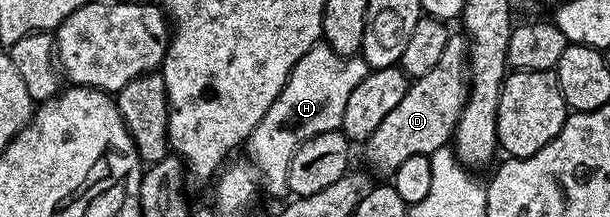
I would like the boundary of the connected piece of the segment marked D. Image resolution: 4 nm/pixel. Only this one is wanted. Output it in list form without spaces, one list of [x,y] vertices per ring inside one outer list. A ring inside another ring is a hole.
[[[461,32],[450,33],[447,48],[443,48],[443,60],[439,60],[439,64],[435,64],[435,68],[431,68],[431,72],[427,72],[427,76],[416,79],[410,85],[407,96],[403,96],[403,100],[399,100],[398,106],[384,118],[383,124],[379,124],[379,128],[375,128],[375,132],[371,132],[371,136],[365,139],[363,149],[365,149],[365,158],[369,161],[371,169],[378,170],[385,176],[392,175],[393,171],[399,168],[399,164],[403,164],[403,160],[409,159],[410,156],[433,154],[452,139],[453,129],[457,126],[459,116],[465,107],[465,100],[469,96],[468,57],[469,44],[466,35]]]

